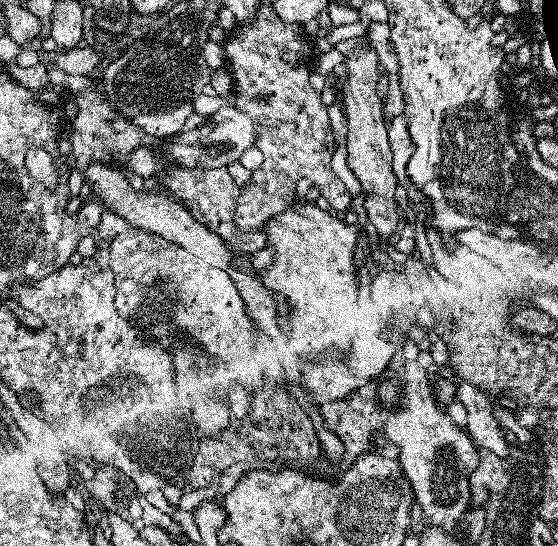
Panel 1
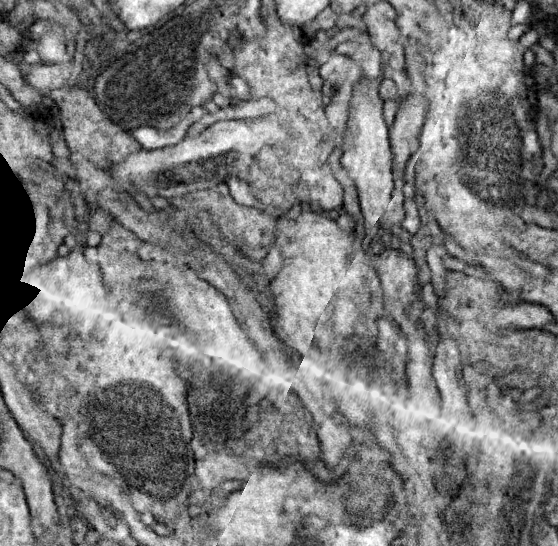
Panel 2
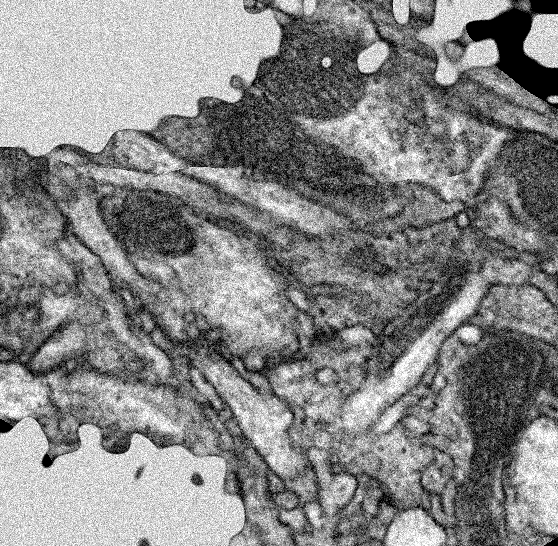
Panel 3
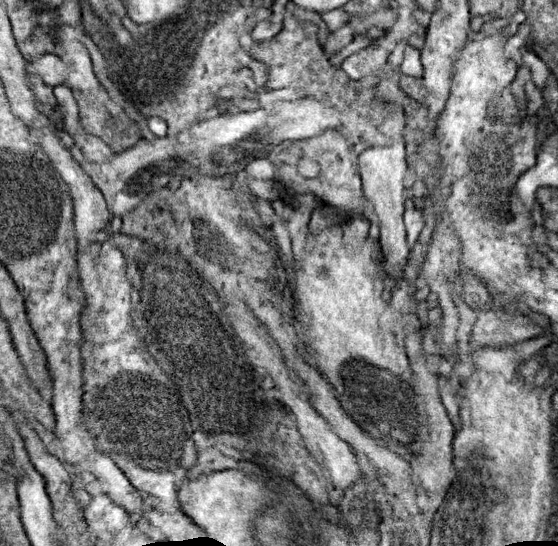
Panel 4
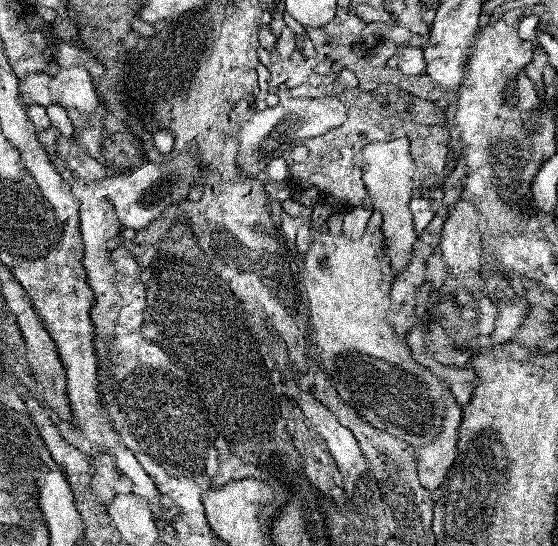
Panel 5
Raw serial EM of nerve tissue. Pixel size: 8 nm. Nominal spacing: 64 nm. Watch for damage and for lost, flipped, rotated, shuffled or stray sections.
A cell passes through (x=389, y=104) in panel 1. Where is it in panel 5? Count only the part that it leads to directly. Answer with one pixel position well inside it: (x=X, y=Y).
(x=410, y=58)

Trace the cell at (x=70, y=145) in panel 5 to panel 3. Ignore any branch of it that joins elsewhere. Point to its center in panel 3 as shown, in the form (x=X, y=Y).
(x=498, y=271)

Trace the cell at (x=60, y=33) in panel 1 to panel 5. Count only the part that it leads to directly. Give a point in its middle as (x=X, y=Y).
(x=73, y=90)

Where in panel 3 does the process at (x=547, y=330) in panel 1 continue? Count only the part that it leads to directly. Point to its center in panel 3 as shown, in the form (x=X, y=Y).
(x=67, y=343)

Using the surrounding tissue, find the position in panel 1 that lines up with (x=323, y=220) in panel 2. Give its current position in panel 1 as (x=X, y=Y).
(x=330, y=219)

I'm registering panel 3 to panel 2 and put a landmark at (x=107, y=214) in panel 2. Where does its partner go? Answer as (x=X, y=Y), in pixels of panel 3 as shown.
(x=463, y=248)

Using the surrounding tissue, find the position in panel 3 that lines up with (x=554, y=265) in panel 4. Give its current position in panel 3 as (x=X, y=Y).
(x=54, y=428)

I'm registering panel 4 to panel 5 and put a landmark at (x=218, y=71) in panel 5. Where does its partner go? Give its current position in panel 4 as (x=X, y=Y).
(x=202, y=75)

